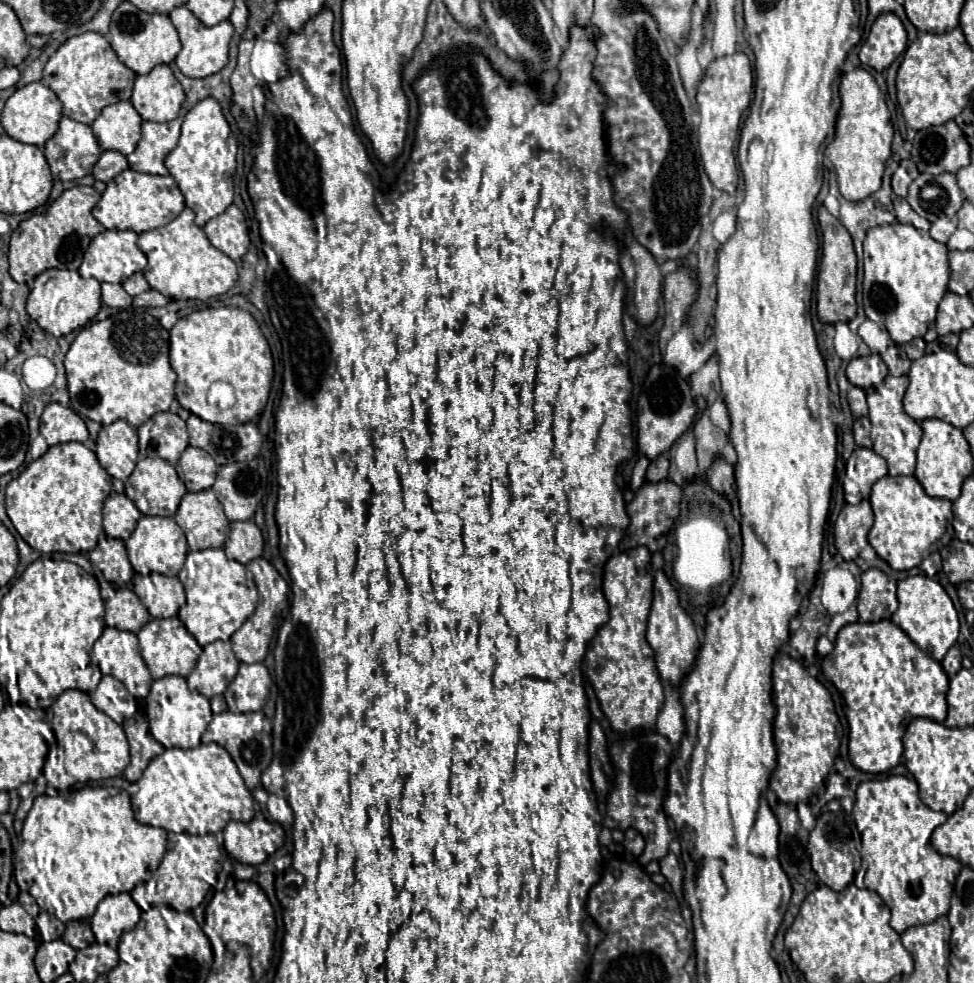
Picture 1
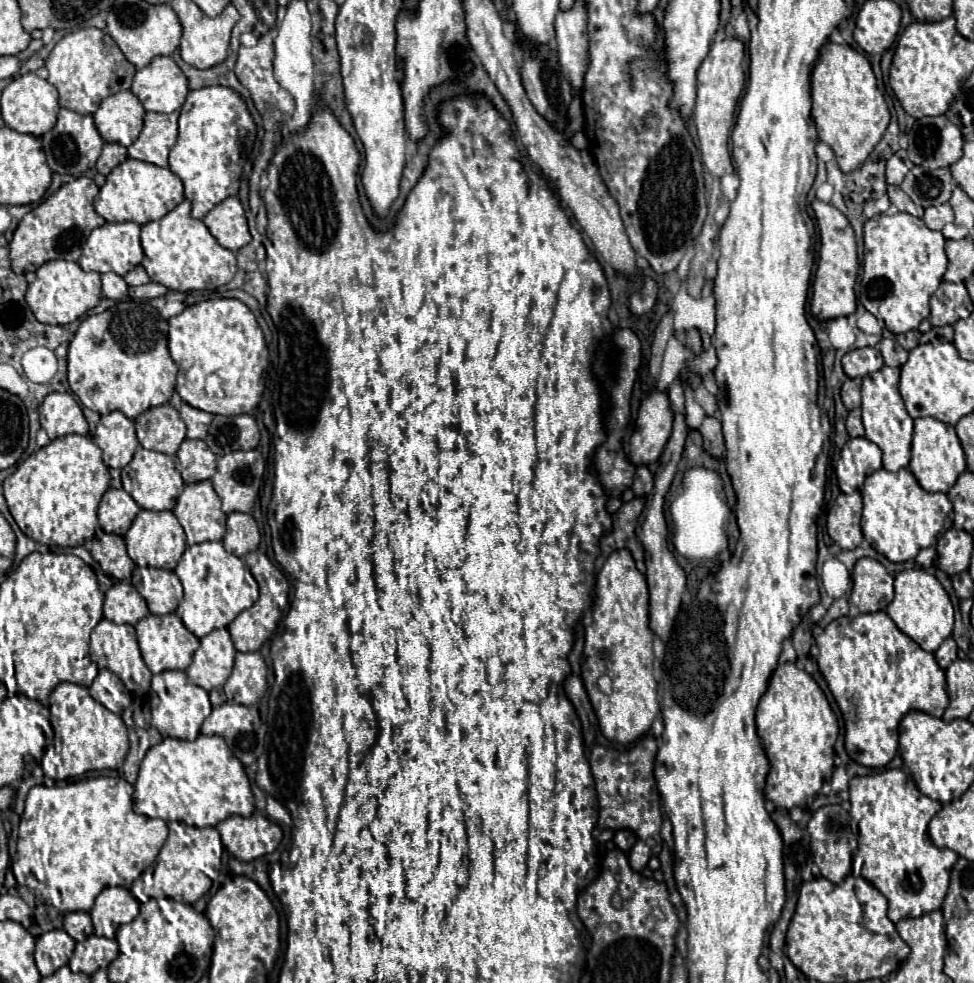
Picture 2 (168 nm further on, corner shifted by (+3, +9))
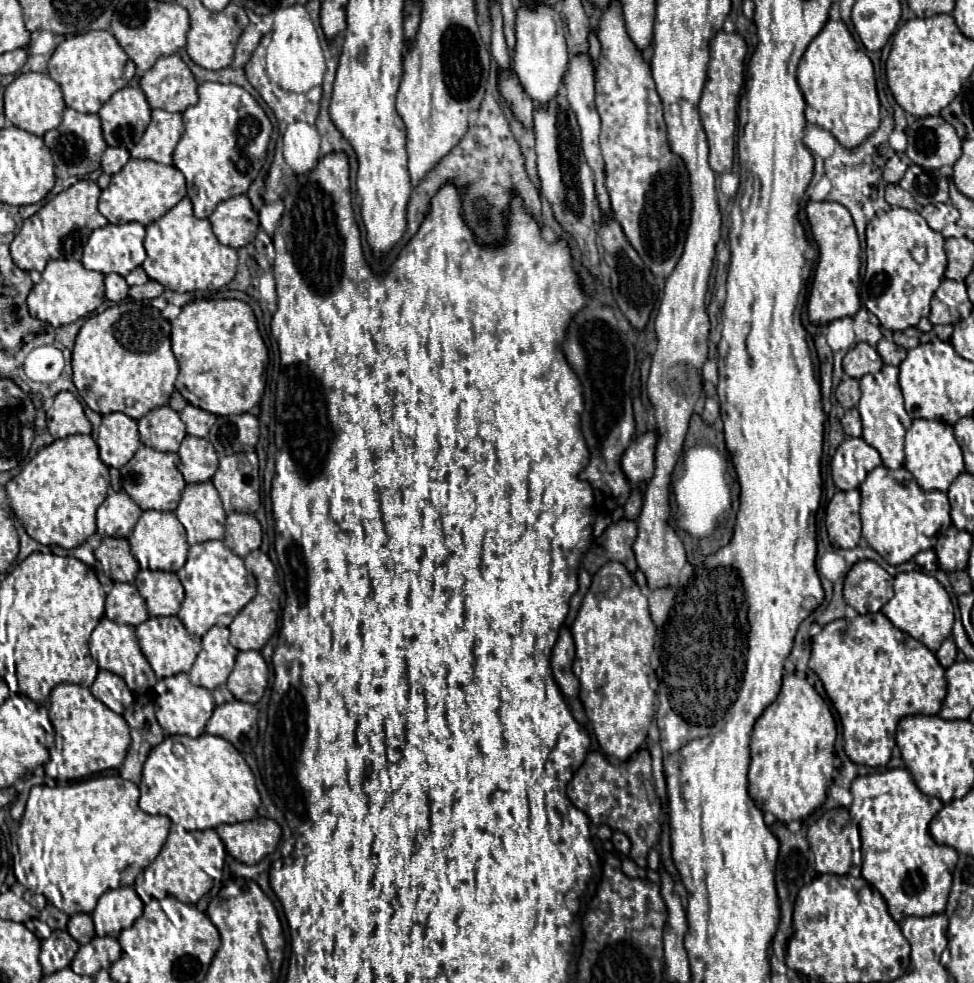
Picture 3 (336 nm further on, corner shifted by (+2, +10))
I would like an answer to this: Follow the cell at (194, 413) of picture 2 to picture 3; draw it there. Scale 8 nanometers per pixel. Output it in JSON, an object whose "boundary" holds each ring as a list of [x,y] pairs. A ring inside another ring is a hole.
{"boundary":[[[187,405],[181,411],[181,421],[187,425],[187,433],[195,437],[207,437],[211,425],[215,423],[215,415],[209,411],[203,411],[195,405]]]}

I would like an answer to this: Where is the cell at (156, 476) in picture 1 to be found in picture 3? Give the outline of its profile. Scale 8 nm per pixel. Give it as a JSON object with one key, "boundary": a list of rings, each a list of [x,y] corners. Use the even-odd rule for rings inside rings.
{"boundary":[[[139,447],[133,459],[121,467],[121,483],[125,493],[141,507],[141,509],[157,509],[157,511],[175,511],[179,505],[181,493],[185,489],[185,479],[177,469],[179,457],[175,453],[163,453],[151,447]]]}

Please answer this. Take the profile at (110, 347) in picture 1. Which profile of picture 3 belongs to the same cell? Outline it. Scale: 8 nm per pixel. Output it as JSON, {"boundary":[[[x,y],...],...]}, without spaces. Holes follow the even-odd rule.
{"boundary":[[[125,301],[119,305],[113,305],[105,309],[99,315],[91,315],[83,327],[79,329],[79,335],[75,339],[75,349],[73,349],[73,383],[87,403],[89,409],[107,415],[121,411],[131,419],[141,419],[149,411],[167,405],[173,391],[175,391],[175,379],[179,373],[177,359],[171,351],[171,341],[169,341],[169,331],[171,325],[169,321],[159,313],[159,309],[141,303],[141,301]]]}

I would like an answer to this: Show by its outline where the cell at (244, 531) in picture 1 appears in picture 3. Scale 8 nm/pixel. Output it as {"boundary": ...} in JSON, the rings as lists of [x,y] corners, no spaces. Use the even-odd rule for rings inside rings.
{"boundary":[[[231,513],[227,517],[227,529],[223,543],[239,557],[259,549],[261,545],[261,525],[249,513]]]}

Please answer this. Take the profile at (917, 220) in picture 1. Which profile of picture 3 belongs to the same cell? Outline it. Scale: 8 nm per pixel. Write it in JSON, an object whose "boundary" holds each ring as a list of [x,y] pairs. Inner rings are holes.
{"boundary":[[[897,183],[887,185],[887,189],[885,189],[885,199],[887,199],[887,203],[893,205],[893,207],[903,207],[903,209],[911,209],[911,211],[921,211],[921,205],[915,203],[913,195],[907,193],[907,191],[903,191]]]}

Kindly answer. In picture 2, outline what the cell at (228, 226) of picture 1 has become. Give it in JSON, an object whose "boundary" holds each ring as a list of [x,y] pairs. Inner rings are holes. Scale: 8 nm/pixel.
{"boundary":[[[230,196],[214,206],[202,222],[208,226],[218,244],[232,252],[238,252],[252,240],[246,224],[246,212],[238,196]]]}

